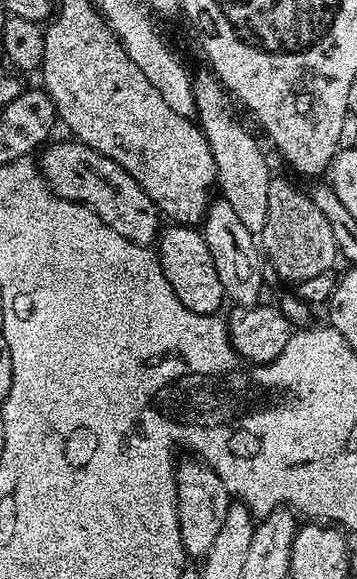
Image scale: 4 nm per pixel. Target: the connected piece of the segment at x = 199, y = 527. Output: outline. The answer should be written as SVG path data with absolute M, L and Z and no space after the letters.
M199 460L181 461L176 468L176 507L180 525L180 544L189 559L203 559L210 552L230 505L228 486L214 471Z

